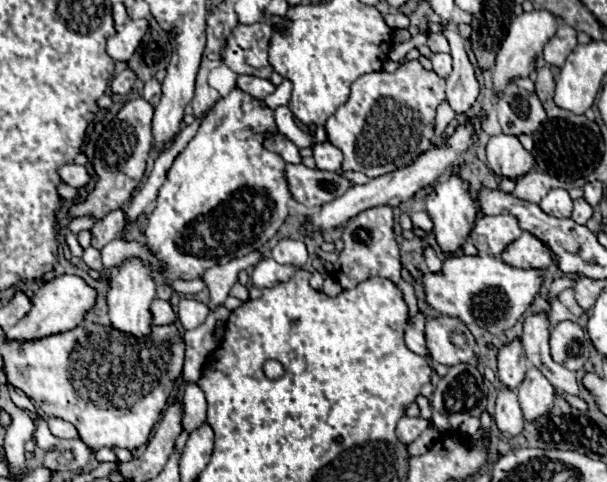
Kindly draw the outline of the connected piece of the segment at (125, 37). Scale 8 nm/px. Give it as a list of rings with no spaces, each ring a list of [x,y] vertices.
[[[128,20],[122,30],[118,30],[110,40],[108,40],[108,56],[118,60],[118,62],[128,62],[134,50],[140,46],[142,36],[148,30],[146,20]]]

